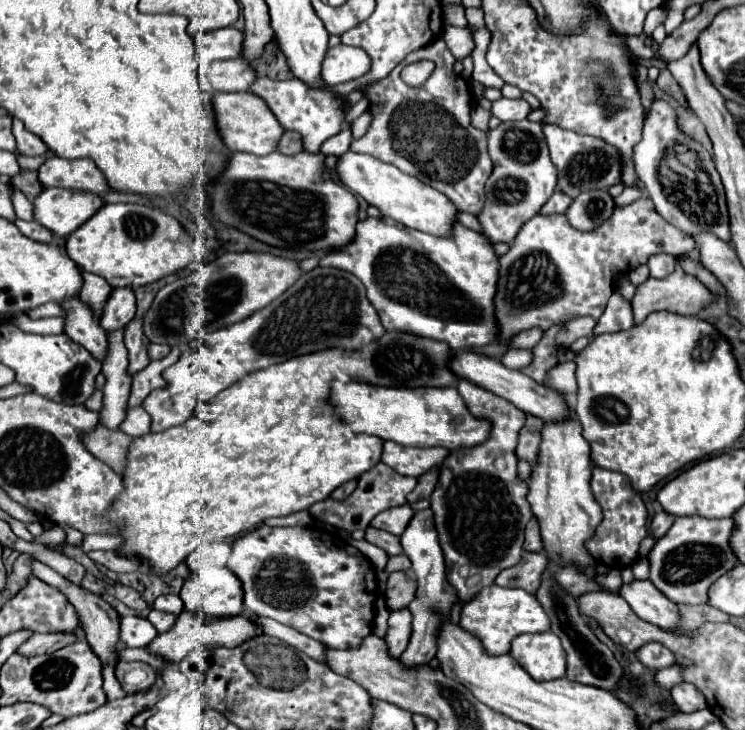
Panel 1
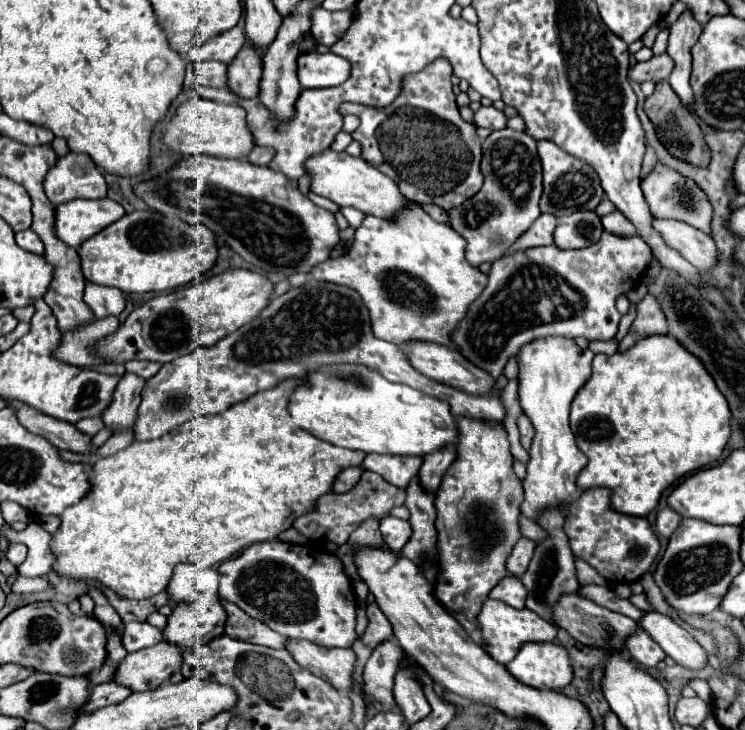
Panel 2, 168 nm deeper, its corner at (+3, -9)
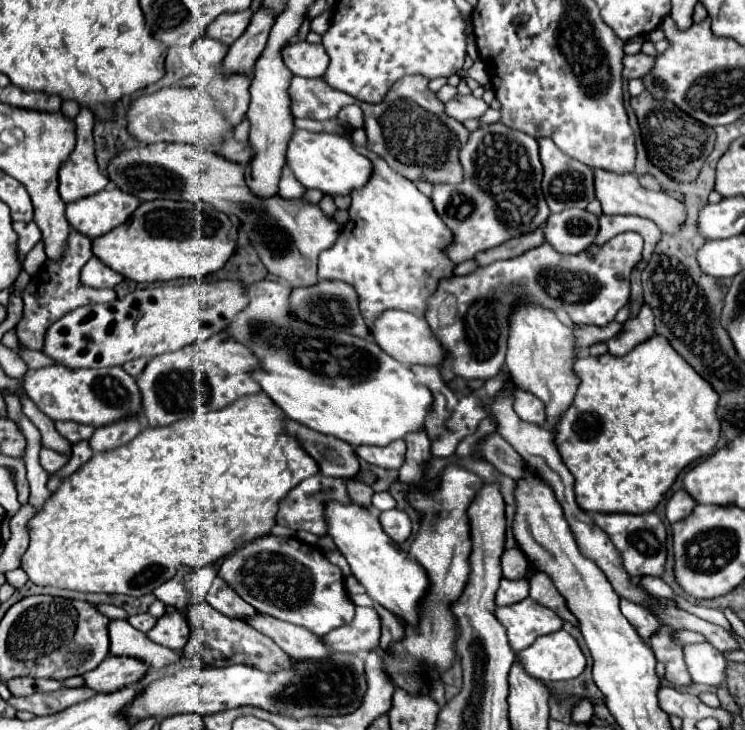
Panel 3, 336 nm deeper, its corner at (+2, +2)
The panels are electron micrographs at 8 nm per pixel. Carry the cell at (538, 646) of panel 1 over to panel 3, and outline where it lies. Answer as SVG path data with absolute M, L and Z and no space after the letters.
M565 630L537 638L529 648L517 652L517 656L523 668L543 682L571 680L585 670L581 648Z

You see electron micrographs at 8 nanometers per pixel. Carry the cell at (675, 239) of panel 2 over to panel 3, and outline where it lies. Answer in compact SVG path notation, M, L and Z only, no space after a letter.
M591 168L595 178L595 196L603 206L603 214L635 214L641 218L653 220L659 230L663 232L675 232L681 226L681 220L685 218L685 212L681 208L681 202L669 198L663 192L649 192L645 190L635 174L617 174L601 168Z

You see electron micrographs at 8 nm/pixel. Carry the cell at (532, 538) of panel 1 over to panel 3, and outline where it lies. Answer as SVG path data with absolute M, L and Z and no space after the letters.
M513 548L513 550L503 552L501 566L503 566L503 578L519 580L519 578L525 578L529 562L525 560L525 556L521 556L519 548Z

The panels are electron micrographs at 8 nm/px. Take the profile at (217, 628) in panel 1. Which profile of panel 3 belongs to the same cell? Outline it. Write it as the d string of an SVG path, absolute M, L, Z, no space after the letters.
M107 656L95 670L85 672L85 688L91 688L95 692L113 692L123 688L125 684L137 682L149 668L141 664L139 660L125 658L125 656Z

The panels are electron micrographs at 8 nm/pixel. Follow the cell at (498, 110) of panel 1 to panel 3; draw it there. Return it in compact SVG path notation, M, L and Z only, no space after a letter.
M471 94L469 96L455 96L453 100L445 102L445 114L449 118L459 120L459 122L465 122L469 118L481 118L487 108L489 106L481 98L475 98Z

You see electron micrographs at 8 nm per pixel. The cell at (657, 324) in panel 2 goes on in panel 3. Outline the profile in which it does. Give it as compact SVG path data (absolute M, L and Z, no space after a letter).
M643 306L639 316L633 318L633 320L625 320L621 332L607 342L609 354L613 354L613 356L625 356L637 344L649 340L651 336L653 336L653 312L649 312L649 308Z

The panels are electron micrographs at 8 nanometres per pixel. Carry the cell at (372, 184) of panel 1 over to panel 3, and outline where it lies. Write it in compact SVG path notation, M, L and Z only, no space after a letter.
M295 130L287 142L285 160L293 176L305 188L317 188L323 194L349 194L353 188L365 184L365 180L369 180L369 172L373 172L369 160L359 152L353 152L353 146L343 136L325 132Z

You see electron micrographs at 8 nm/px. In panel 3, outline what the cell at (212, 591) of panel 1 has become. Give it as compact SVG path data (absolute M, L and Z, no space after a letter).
M175 612L171 616L161 616L155 628L151 628L145 636L159 646L183 652L189 640L189 624L185 624L185 616L181 616L181 612Z

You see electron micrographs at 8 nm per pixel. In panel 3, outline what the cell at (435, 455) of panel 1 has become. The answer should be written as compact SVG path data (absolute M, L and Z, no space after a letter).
M395 440L387 444L385 448L375 448L375 446L357 446L355 452L369 464L375 464L379 468L387 470L399 470L401 464L405 462L405 442Z

